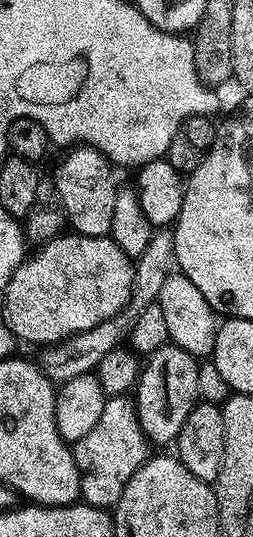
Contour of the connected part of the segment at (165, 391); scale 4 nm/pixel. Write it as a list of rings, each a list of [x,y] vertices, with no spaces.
[[[166,344],[144,359],[135,387],[135,405],[138,424],[150,443],[158,442],[161,446],[176,443],[183,420],[187,420],[199,401],[197,389],[201,386],[201,374],[197,364],[196,357],[172,344]]]

